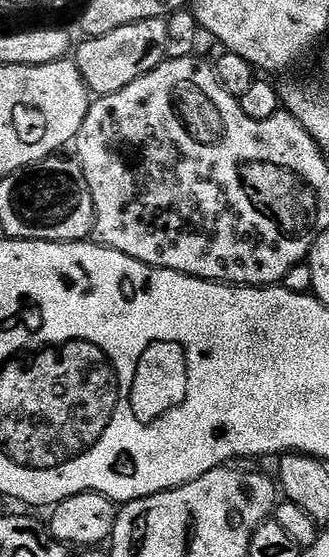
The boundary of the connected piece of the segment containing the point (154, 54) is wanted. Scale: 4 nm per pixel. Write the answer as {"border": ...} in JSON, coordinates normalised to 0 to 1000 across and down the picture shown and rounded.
{"border":[[[462,31],[362,48],[362,56],[337,56],[325,63],[258,66],[249,75],[249,81],[237,88],[231,83],[228,88],[231,120],[274,169],[322,174],[350,163],[374,163],[386,149],[410,149],[410,142],[447,135],[505,108],[508,36],[498,31]]]}

